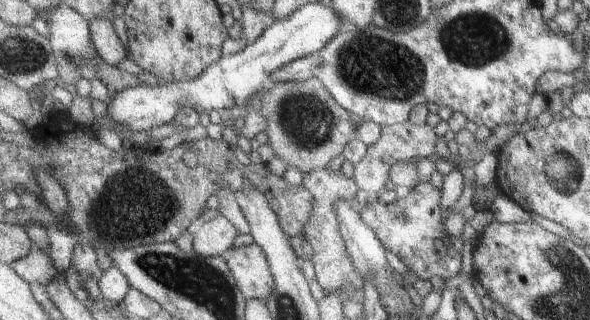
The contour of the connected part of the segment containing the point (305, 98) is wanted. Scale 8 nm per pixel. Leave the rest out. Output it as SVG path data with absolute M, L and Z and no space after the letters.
M317 78L275 82L274 86L262 96L260 106L262 106L262 116L268 120L268 128L265 132L268 136L267 142L272 147L274 155L282 160L287 169L298 168L306 175L327 168L331 160L342 154L345 144L350 140L355 140L357 136L358 119L355 119L348 110L344 110Z

